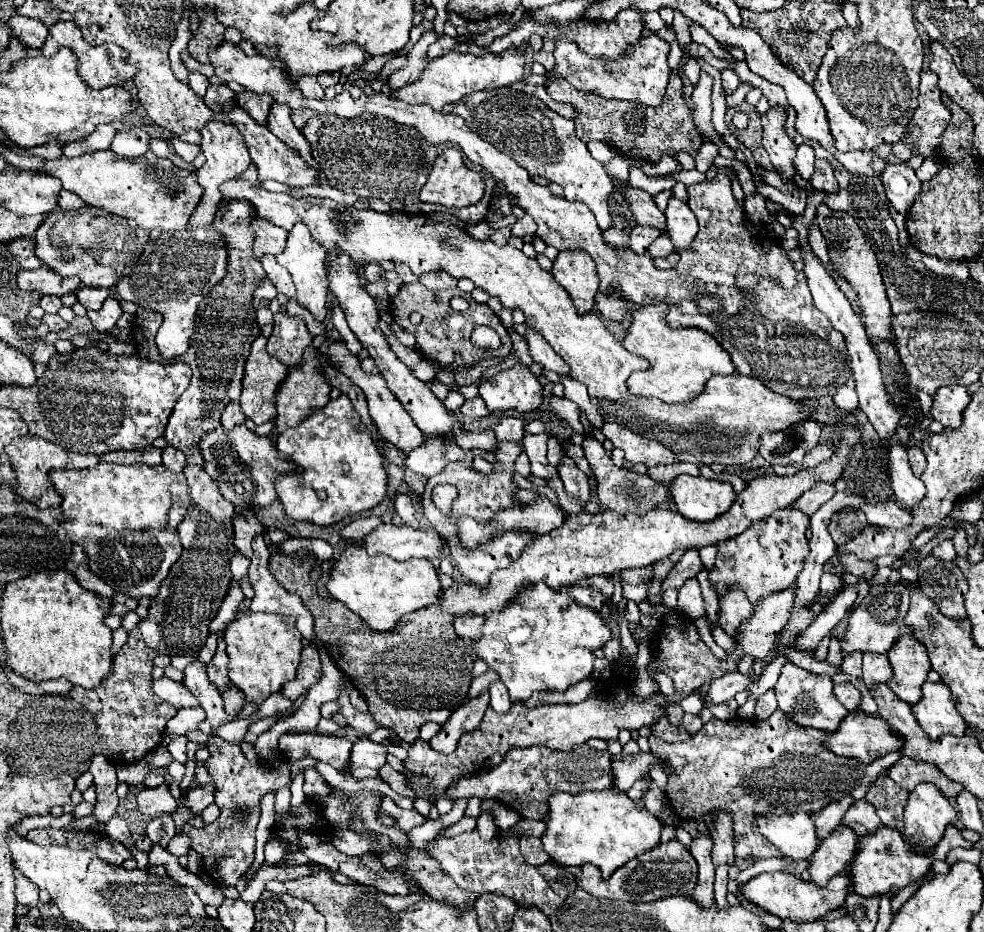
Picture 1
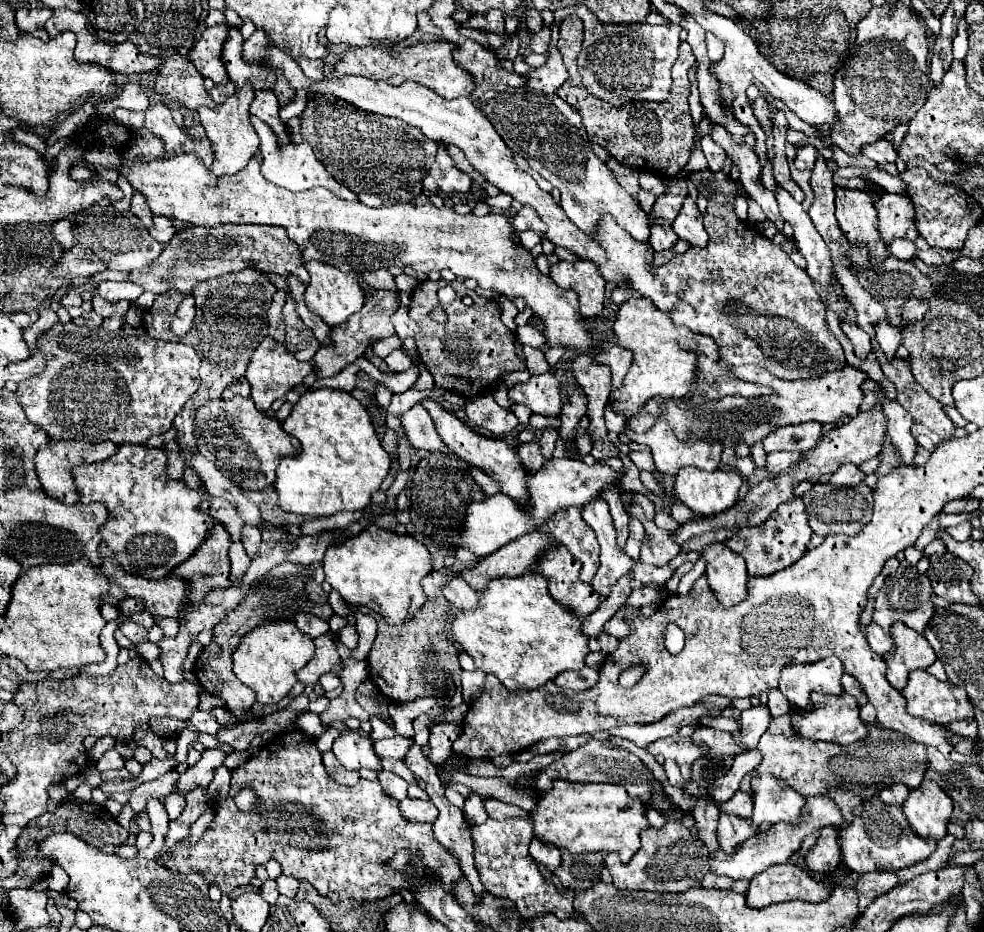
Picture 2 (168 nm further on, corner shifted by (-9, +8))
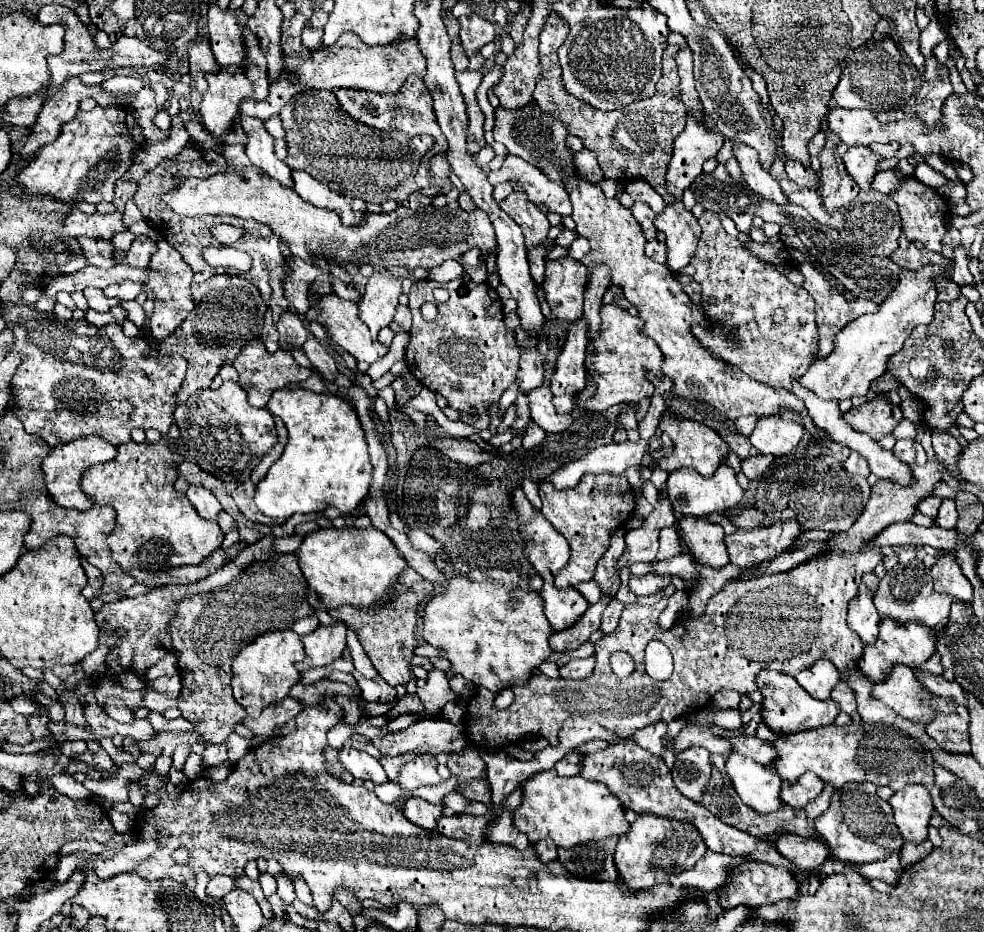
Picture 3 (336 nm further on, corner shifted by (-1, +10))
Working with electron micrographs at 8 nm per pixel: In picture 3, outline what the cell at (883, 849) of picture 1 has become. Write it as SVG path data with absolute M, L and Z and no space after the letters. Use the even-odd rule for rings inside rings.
M845 784L831 796L831 806L815 820L817 834L827 842L831 854L849 864L867 864L899 854L905 840L893 820L893 808L881 800L873 784Z

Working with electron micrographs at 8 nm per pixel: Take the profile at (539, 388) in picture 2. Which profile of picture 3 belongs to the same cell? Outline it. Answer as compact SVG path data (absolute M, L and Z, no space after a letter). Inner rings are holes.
M547 386L533 388L531 392L527 392L527 398L529 398L529 406L531 406L531 418L547 434L563 432L573 422L573 416L571 414L557 414L555 412L553 396L551 396L551 390Z

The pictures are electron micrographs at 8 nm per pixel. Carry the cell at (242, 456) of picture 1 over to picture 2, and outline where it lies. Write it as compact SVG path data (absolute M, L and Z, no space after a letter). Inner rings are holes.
M239 394L233 400L219 398L199 406L193 426L197 450L215 462L215 466L235 486L241 486L241 490L263 490L265 486L271 486L279 462L301 450L297 438L287 434L277 418L257 410L251 398Z

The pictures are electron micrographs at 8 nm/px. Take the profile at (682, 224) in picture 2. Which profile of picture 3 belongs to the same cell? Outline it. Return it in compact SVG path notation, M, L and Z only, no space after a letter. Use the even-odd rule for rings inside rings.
M677 200L667 204L665 210L655 216L655 226L667 236L667 266L673 272L679 272L691 262L697 250L701 228L695 216Z

